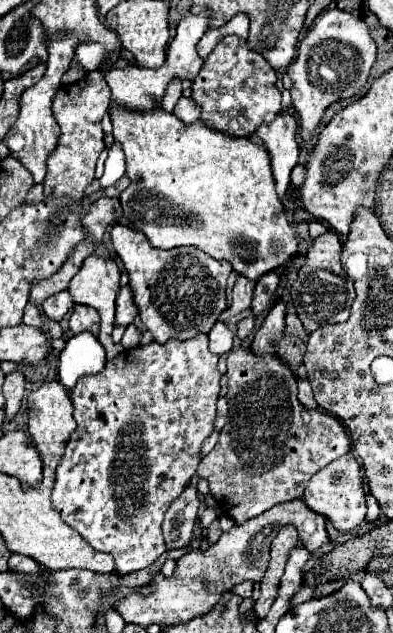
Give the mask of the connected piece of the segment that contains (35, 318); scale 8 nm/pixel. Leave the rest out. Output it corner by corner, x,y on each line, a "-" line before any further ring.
29,302
29,304
27,304
27,308
25,308
23,324
27,324
27,326
33,326
33,328
41,328
41,326
43,326
41,312
39,312
39,308
37,308
37,306
33,306
31,302

